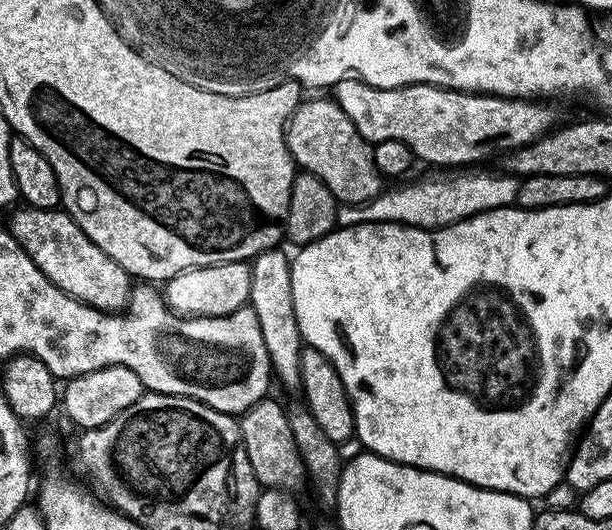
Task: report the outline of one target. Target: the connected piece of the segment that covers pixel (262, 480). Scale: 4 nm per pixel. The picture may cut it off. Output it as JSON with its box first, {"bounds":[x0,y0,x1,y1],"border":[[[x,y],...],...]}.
{"bounds":[238,397,307,493],"border":[[[274,397],[261,399],[240,416],[238,428],[248,453],[248,465],[252,465],[252,473],[263,488],[278,487],[281,491],[294,493],[301,483],[303,486],[307,482],[304,461],[300,449],[296,449],[296,437],[292,437],[283,404],[278,404]]]}

